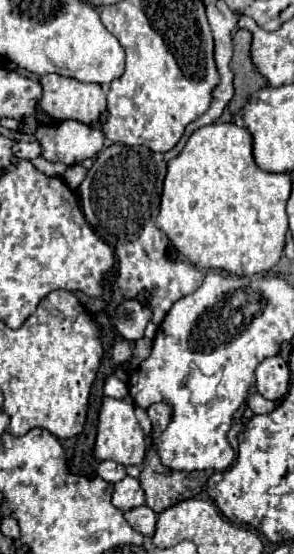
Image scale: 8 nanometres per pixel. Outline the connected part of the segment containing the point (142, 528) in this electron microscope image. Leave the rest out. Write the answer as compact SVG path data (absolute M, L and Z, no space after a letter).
M137 506L125 512L125 520L129 522L131 528L135 528L137 532L145 534L145 536L153 536L155 532L155 522L157 522L157 514L147 506Z

